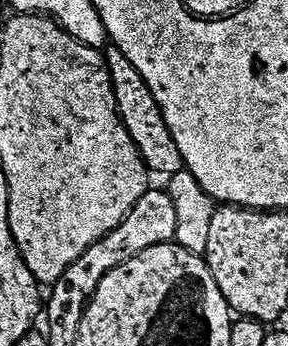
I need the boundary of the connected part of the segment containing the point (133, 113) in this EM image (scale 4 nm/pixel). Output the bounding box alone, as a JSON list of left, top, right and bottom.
[103,45,184,176]

